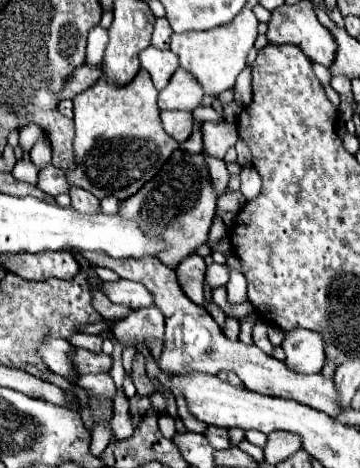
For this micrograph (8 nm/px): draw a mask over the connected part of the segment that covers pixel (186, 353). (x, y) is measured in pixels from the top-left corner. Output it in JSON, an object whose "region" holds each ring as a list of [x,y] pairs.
{"region":[[[79,251],[91,265],[107,267],[115,271],[121,279],[137,281],[147,287],[153,295],[153,305],[165,317],[165,347],[159,357],[159,367],[169,371],[171,375],[187,375],[189,371],[201,371],[207,375],[217,375],[219,371],[235,373],[249,391],[261,395],[273,395],[283,399],[295,399],[303,405],[309,405],[317,411],[323,411],[331,417],[339,415],[341,409],[335,405],[335,387],[333,379],[325,379],[321,373],[317,375],[301,375],[293,373],[285,367],[285,363],[275,357],[263,353],[255,345],[243,345],[241,341],[229,341],[221,327],[213,321],[213,317],[199,305],[195,305],[179,287],[177,275],[173,269],[165,267],[159,259],[109,259],[109,255],[101,255],[101,251]]]}

